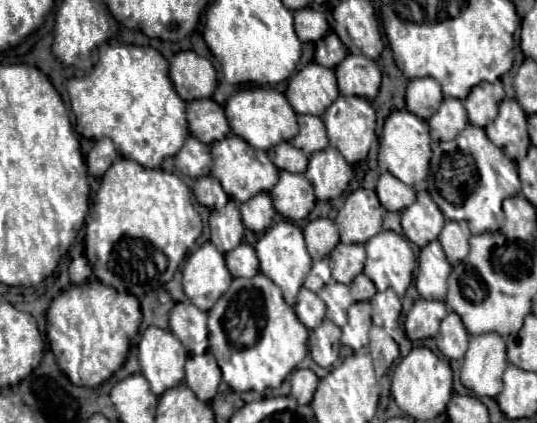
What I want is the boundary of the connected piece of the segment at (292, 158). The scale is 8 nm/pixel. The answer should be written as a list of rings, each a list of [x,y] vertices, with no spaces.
[[[280,143],[280,145],[272,147],[268,151],[268,155],[278,169],[284,169],[290,173],[304,173],[306,171],[308,155],[304,155],[304,151],[292,147],[290,143]]]

